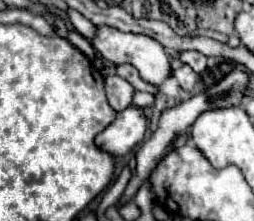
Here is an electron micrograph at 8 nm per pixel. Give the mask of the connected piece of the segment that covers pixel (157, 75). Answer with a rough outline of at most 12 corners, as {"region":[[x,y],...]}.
{"region":[[99,27],[93,47],[159,87],[171,73],[159,41]]}

